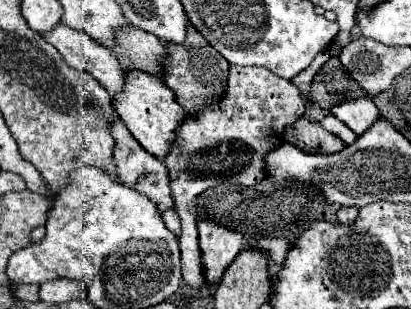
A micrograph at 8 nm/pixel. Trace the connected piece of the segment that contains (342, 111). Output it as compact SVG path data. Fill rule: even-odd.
M371 98L343 100L331 108L331 114L345 122L355 134L363 134L363 130L369 128L373 118L379 118L379 110Z

